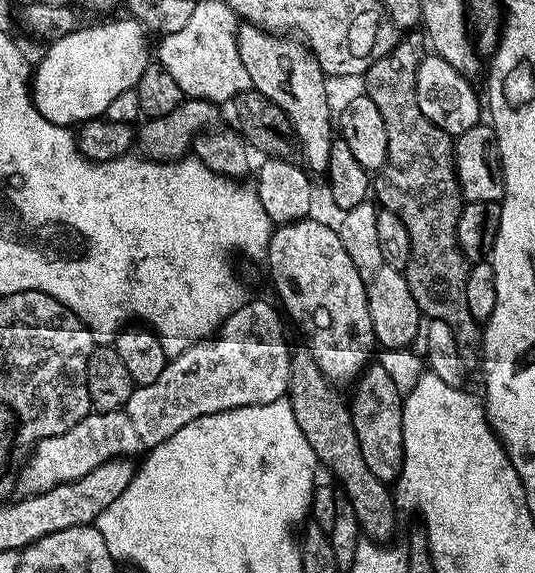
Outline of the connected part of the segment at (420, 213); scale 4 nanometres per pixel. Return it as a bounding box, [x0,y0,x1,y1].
[365,45,484,371]

